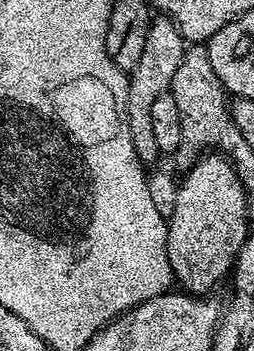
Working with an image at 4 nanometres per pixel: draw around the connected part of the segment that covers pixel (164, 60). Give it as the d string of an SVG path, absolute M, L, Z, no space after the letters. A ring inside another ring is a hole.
M169 16L155 17L148 28L148 40L144 43L140 64L136 64L136 68L129 71L126 115L136 156L143 164L150 164L160 158L160 151L156 148L156 139L152 133L152 104L161 94L169 91L172 76L176 76L176 68L180 68L180 60L187 49L188 43L178 31L178 25Z

